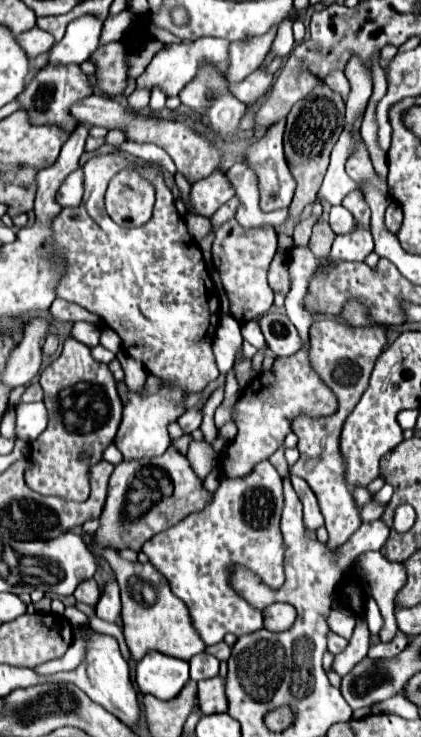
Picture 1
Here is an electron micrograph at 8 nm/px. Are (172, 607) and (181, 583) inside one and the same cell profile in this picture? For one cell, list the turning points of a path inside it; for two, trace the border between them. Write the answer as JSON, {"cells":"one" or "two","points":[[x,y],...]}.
{"cells":"two","points":[[149,563],[152,563],[168,579],[171,591],[183,603],[186,603],[186,606],[190,609],[194,628],[198,630],[203,643],[207,645]]}

